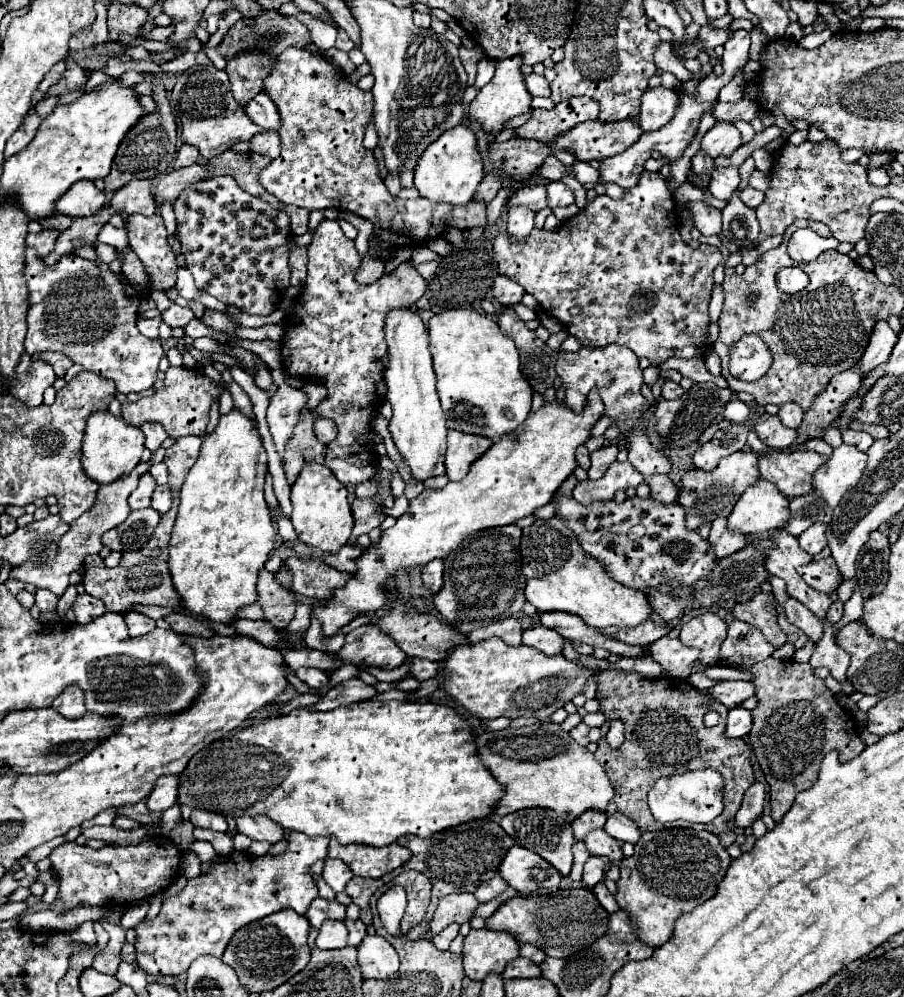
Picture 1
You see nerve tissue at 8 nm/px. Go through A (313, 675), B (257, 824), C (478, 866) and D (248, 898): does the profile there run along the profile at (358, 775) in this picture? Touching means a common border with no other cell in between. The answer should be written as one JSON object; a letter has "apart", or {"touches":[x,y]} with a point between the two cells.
{"A":"apart","B":{"touches":[262,814]},"C":{"touches":[442,831]},"D":{"touches":[317,836]}}

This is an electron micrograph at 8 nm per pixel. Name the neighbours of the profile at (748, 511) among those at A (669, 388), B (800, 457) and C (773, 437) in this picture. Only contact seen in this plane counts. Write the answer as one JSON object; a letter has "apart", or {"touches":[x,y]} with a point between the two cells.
{"A":"apart","B":{"touches":[776,486]},"C":"apart"}

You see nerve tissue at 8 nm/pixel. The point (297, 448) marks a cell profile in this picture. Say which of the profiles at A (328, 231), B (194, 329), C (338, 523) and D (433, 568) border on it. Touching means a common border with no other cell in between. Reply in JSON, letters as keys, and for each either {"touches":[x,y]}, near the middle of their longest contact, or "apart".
{"A":{"touches":[325,454]},"B":"apart","C":{"touches":[302,469]},"D":"apart"}

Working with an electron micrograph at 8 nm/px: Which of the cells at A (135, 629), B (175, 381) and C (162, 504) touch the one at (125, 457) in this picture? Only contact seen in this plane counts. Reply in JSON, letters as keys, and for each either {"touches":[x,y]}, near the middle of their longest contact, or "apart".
{"A":"apart","B":{"touches":[129,422]},"C":"apart"}

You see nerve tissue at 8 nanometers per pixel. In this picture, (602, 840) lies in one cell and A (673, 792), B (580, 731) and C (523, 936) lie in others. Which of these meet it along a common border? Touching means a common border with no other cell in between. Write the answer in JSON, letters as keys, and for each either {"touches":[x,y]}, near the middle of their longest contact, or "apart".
{"A":"apart","B":"apart","C":"apart"}

